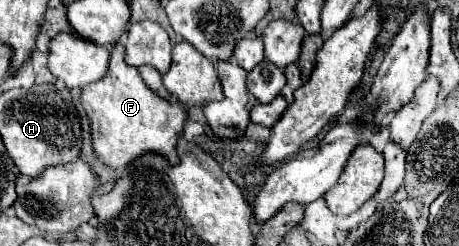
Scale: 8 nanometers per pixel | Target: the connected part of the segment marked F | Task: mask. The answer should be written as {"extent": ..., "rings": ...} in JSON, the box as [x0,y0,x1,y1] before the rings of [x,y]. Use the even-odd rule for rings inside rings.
{"extent":[81,45,189,169],"rings":[[[115,45],[111,51],[109,71],[103,79],[83,87],[81,91],[83,107],[91,119],[93,149],[95,155],[109,167],[125,169],[131,161],[145,153],[157,153],[165,157],[171,165],[179,163],[177,157],[177,137],[189,119],[187,107],[181,103],[171,103],[153,95],[153,91],[143,83],[139,71],[125,63],[123,45]]]}

